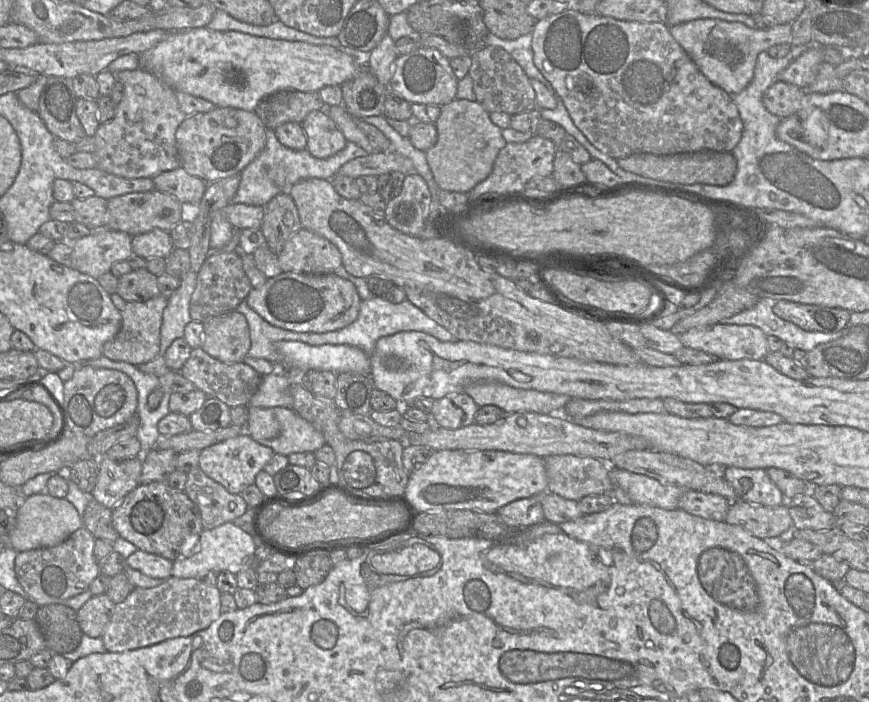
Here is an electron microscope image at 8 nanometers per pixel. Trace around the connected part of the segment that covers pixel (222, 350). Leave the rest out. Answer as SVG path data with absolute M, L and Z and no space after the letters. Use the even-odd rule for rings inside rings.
M232 311L203 323L202 349L226 364L243 362L251 346L249 326L245 316Z

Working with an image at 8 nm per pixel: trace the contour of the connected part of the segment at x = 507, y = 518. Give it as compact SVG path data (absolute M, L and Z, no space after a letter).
M542 495L515 500L501 507L496 514L512 528L529 528L543 521Z

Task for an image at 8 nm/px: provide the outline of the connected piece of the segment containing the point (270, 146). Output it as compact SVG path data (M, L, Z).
M266 130L266 144L257 157L240 173L240 183L232 203L242 203L264 207L278 194L290 195L292 187L299 181L311 178L332 180L342 165L349 160L365 156L365 149L354 142L347 141L344 149L335 155L320 159L307 149L292 150L282 145L274 130Z

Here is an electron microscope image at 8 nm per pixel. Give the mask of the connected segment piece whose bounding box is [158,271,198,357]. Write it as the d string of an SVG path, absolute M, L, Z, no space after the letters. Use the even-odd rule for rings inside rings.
M189 271L181 278L177 290L168 295L167 305L163 310L160 328L159 355L165 355L168 347L177 338L183 338L185 326L192 320L190 300L196 287L198 272Z

